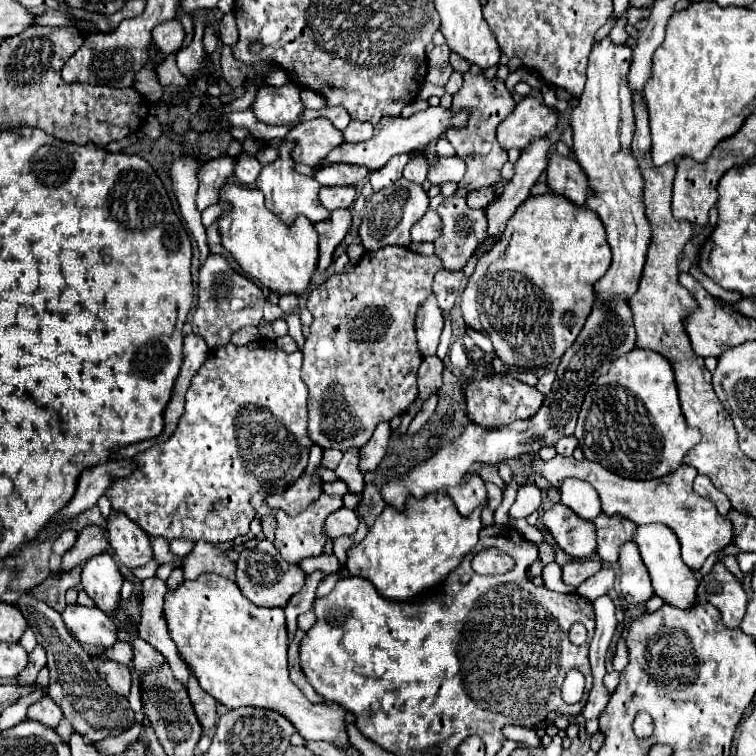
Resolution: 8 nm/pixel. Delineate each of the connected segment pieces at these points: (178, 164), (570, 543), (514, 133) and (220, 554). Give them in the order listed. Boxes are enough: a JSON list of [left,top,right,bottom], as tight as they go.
[[172,156,210,260],[544,504,596,558],[498,98,558,148],[182,540,234,580]]

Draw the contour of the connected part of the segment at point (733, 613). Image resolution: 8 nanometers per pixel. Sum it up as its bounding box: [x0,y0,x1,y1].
[696,564,748,628]

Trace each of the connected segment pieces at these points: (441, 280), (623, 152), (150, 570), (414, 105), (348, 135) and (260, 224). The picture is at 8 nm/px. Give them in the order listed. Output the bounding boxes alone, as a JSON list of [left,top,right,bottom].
[[432,270,462,310],[572,38,650,300],[131,559,160,581],[401,98,429,118],[342,122,372,142],[218,184,318,296]]

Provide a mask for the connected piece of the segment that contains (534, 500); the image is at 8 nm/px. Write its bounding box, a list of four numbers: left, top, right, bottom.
[510,482,542,518]

